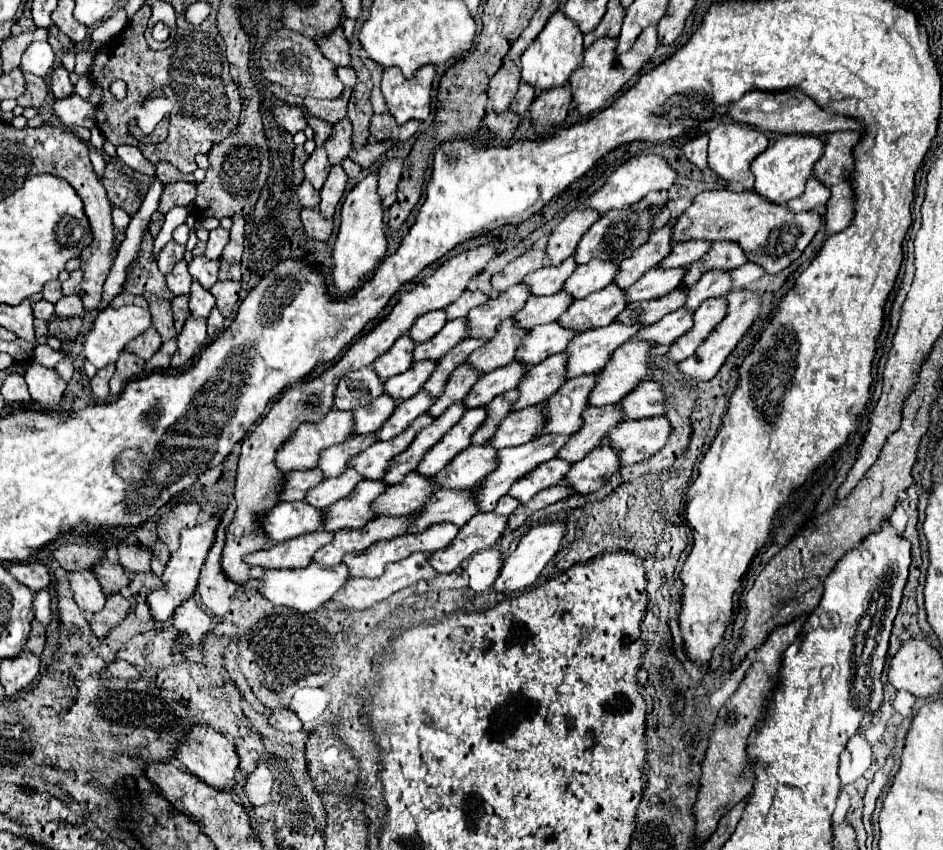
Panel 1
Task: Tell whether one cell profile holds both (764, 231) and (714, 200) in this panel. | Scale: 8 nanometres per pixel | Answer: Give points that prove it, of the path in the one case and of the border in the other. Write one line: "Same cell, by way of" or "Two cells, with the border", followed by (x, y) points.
Same cell, by way of (739, 220)

